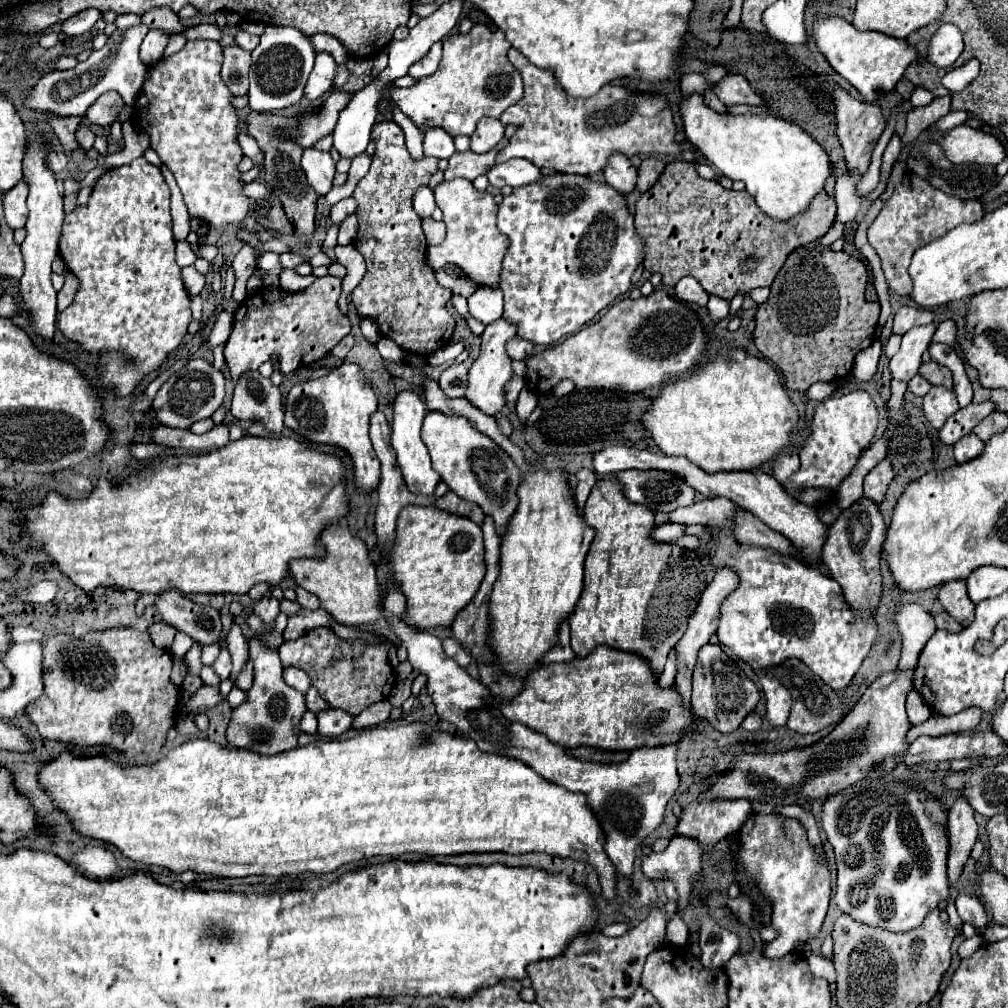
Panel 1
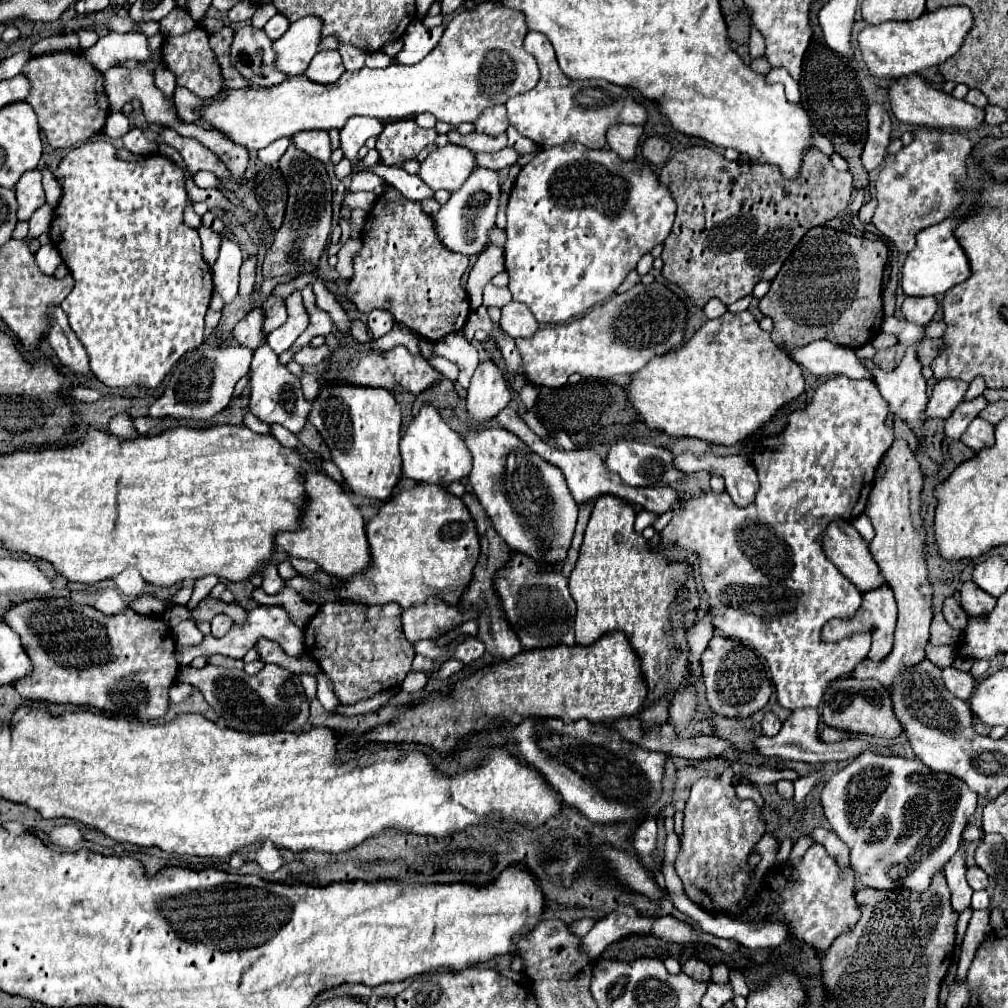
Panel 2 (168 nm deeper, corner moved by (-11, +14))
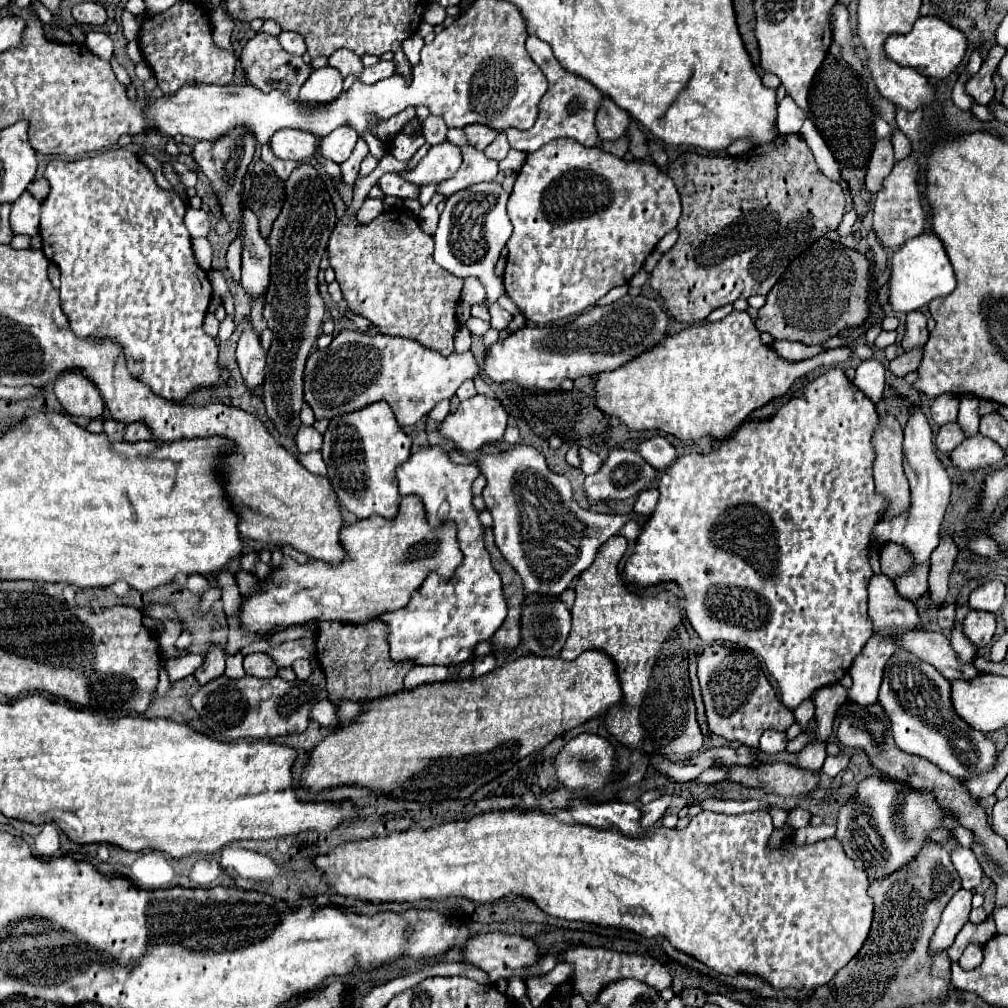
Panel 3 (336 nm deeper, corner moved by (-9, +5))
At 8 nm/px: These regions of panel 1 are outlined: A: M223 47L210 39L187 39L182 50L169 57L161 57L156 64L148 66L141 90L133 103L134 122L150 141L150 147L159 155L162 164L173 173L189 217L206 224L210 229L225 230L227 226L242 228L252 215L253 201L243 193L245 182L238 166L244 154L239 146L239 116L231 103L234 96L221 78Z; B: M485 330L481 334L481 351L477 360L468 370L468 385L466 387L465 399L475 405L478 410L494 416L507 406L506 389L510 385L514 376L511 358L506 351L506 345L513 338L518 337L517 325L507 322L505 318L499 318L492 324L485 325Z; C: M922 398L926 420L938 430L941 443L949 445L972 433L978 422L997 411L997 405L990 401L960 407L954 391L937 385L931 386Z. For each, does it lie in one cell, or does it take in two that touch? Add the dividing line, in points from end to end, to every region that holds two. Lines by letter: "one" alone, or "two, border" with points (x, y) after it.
A: one
B: one
C: two, border (960, 407), (944, 422), (939, 430)

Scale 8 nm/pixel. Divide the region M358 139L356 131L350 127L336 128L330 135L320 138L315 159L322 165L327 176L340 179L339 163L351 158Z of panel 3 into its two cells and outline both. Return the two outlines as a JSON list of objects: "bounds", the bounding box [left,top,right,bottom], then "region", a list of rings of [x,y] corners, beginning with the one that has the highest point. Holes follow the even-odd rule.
[{"bounds":[318,127,359,163],"region":[[[350,127],[336,128],[333,133],[322,137],[319,140],[318,149],[325,159],[343,163],[351,158],[354,148],[357,145],[359,136]]]},{"bounds":[315,149,341,179],"region":[[[317,149],[315,151],[315,159],[322,165],[324,171],[327,173],[327,176],[330,178],[340,179],[341,169],[339,167],[339,163],[335,163],[335,161],[325,159],[323,155],[321,155],[321,150]]]}]

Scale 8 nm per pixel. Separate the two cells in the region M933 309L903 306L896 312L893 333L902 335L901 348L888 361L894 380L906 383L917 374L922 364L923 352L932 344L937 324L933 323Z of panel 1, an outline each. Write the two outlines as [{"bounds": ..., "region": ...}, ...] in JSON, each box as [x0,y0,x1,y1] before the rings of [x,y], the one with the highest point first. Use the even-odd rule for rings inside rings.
[{"bounds":[893,305,933,335],"region":[[[904,305],[894,316],[893,333],[903,335],[915,326],[933,323],[933,314],[933,309]]]},{"bounds":[888,323,937,383],"region":[[[934,323],[915,326],[902,335],[901,348],[888,361],[888,368],[894,380],[908,383],[917,374],[922,364],[923,352],[932,344],[937,326]]]}]

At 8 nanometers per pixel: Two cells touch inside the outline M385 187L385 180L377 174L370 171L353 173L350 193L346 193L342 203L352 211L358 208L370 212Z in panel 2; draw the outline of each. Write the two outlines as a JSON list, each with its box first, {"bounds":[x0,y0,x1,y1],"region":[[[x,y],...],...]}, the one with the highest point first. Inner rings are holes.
[{"bounds":[349,171,386,197],"region":[[[363,171],[353,173],[349,191],[351,193],[369,191],[379,197],[381,195],[381,191],[383,191],[385,187],[386,183],[382,177],[377,176],[377,174],[373,174],[370,171]]]},{"bounds":[343,191,378,212],"region":[[[360,191],[355,193],[346,193],[343,205],[348,206],[350,210],[360,209],[364,212],[370,212],[373,204],[376,203],[378,196],[373,192]]]}]

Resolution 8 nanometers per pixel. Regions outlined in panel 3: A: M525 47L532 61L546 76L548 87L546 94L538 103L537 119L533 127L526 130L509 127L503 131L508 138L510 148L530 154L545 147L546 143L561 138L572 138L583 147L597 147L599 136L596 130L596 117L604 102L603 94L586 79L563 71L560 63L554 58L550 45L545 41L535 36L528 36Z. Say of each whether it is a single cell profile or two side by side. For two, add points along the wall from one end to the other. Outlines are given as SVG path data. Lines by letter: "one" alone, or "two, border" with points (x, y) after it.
A: one

